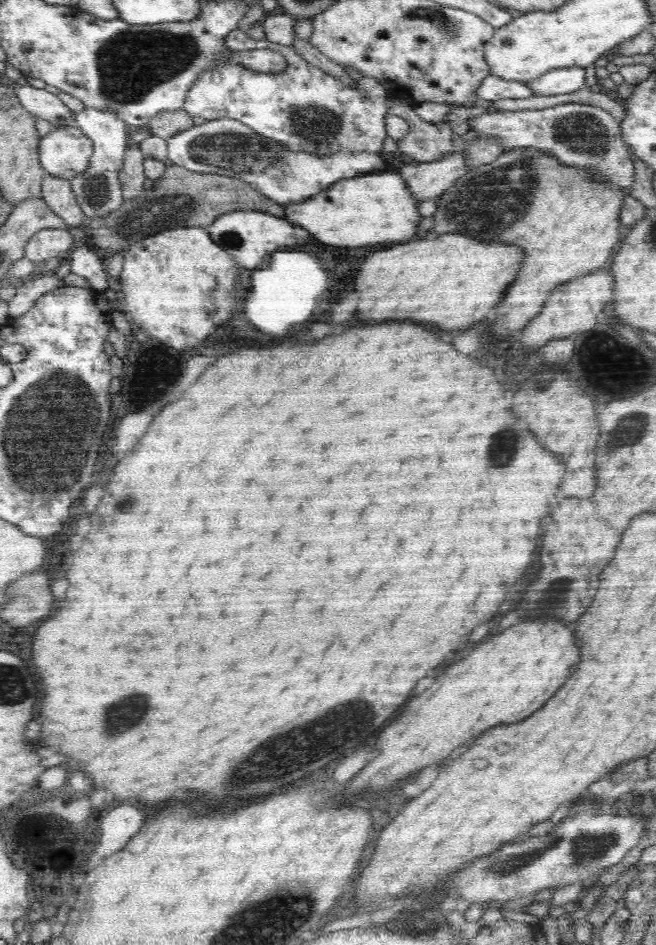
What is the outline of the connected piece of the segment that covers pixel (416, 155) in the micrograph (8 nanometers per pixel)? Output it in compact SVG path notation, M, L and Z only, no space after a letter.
M392 100L388 112L404 117L409 124L410 132L402 140L397 141L398 150L414 161L432 162L446 154L454 154L454 134L449 123L429 124L422 120L415 111L415 106Z

